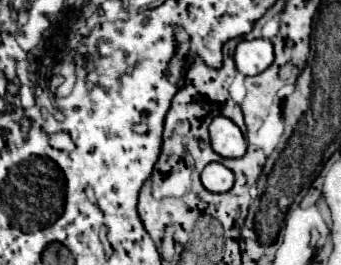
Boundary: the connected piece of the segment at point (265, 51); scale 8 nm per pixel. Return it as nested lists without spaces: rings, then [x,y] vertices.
[[[263,39],[241,41],[235,49],[235,65],[243,75],[259,75],[273,63],[273,45]]]

